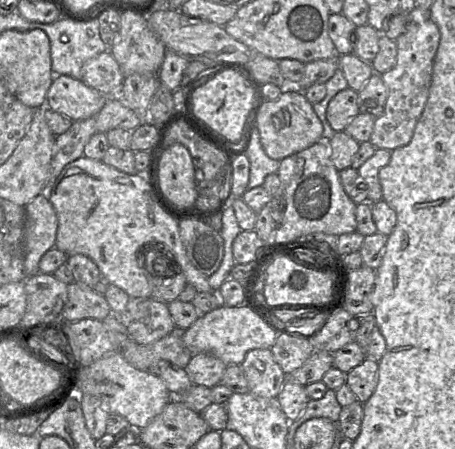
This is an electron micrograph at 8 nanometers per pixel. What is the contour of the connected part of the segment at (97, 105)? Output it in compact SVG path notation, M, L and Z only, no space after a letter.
M55 75L46 94L45 107L72 121L95 117L108 96L87 86L82 80L67 75Z

